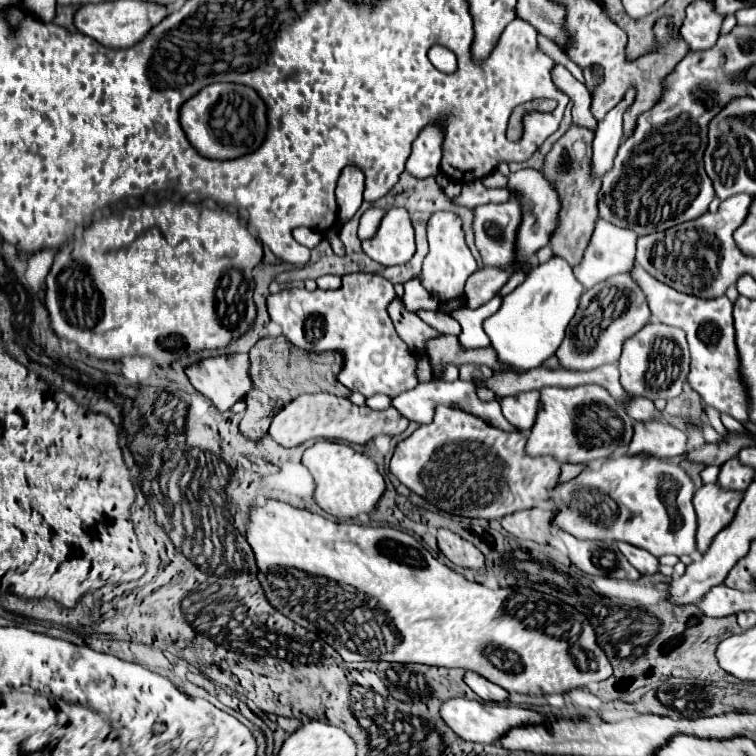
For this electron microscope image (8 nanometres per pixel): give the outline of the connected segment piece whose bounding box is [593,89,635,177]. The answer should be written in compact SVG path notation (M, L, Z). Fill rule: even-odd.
M629 89L623 101L613 107L595 131L593 141L593 175L603 177L613 167L613 157L623 141L623 113L635 103L635 89Z

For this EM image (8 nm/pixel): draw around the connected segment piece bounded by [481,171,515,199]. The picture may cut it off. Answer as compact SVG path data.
M493 171L491 175L487 175L483 181L481 181L487 189L493 189L493 187L501 187L501 189L507 189L509 193L511 193L511 197L515 199L515 191L511 191L509 189L509 185L507 185L507 177L505 175L501 175L499 171Z

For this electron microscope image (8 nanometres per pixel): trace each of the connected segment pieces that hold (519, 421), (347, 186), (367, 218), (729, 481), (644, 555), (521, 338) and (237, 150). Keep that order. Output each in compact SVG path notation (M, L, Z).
M527 391L521 395L501 399L503 417L519 431L529 431L533 427L537 409L539 409L539 391Z
M347 167L341 171L341 177L337 181L337 205L339 205L339 219L347 223L353 219L353 215L359 211L363 203L363 187L365 187L365 175L357 167Z
M371 207L369 211L365 211L361 215L361 221L359 221L359 239L365 241L365 239L371 239L373 233L377 233L377 227L381 223L381 217L385 215L383 209L377 209L377 207Z
M737 457L729 459L721 465L721 473L719 473L719 485L731 491L745 491L753 479L755 471L753 467L745 467Z
M617 543L619 551L627 557L627 561L641 573L641 575L653 575L657 573L659 569L659 561L657 557L653 557L651 553L639 549L639 547L633 547L629 543Z
M553 257L551 261L533 267L527 279L503 299L501 309L483 323L497 359L505 365L511 365L517 375L541 367L543 361L553 357L561 345L565 329L577 311L581 293L583 287L565 259Z
M213 83L181 107L181 125L191 145L209 159L235 159L261 147L267 129L267 107L257 91L237 83Z

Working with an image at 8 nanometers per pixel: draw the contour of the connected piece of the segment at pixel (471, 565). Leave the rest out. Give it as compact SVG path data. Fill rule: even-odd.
M439 529L439 533L437 533L437 545L439 545L441 553L453 565L467 567L467 569L483 569L485 567L483 553L475 545L471 545L465 539L461 539L459 535L455 535L449 529Z

